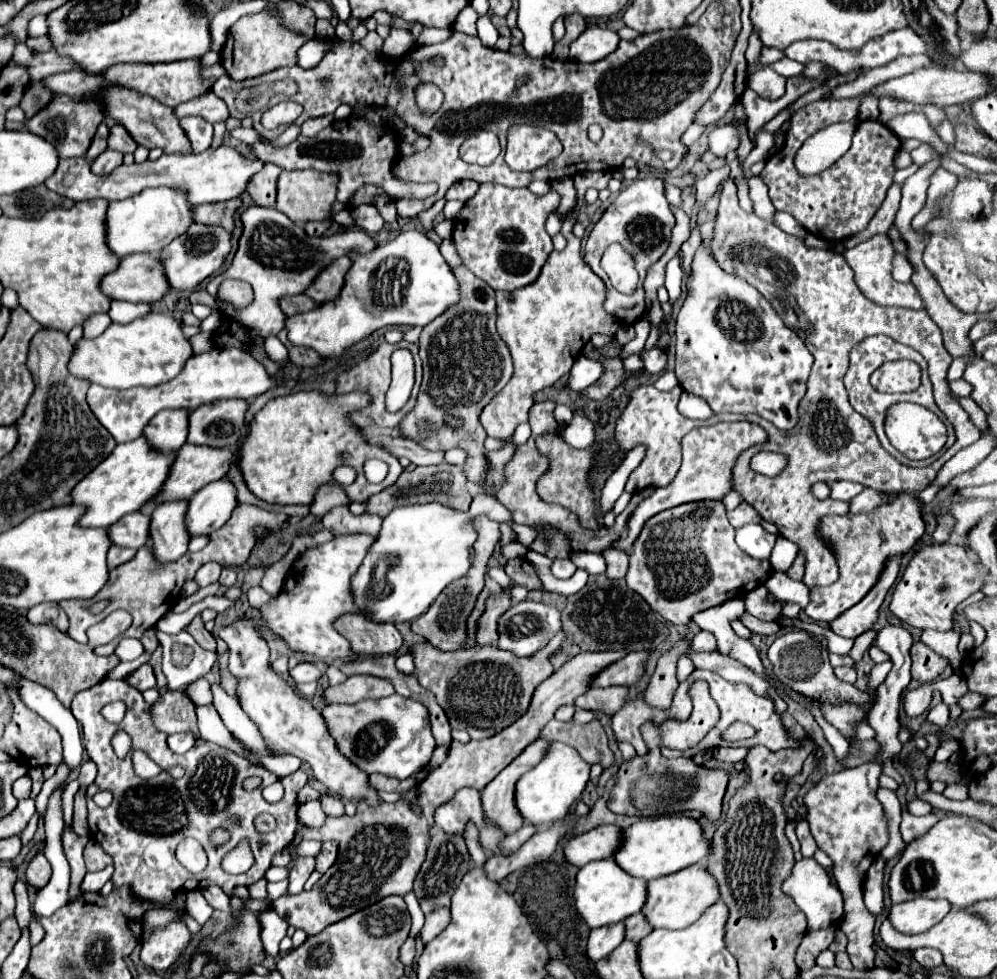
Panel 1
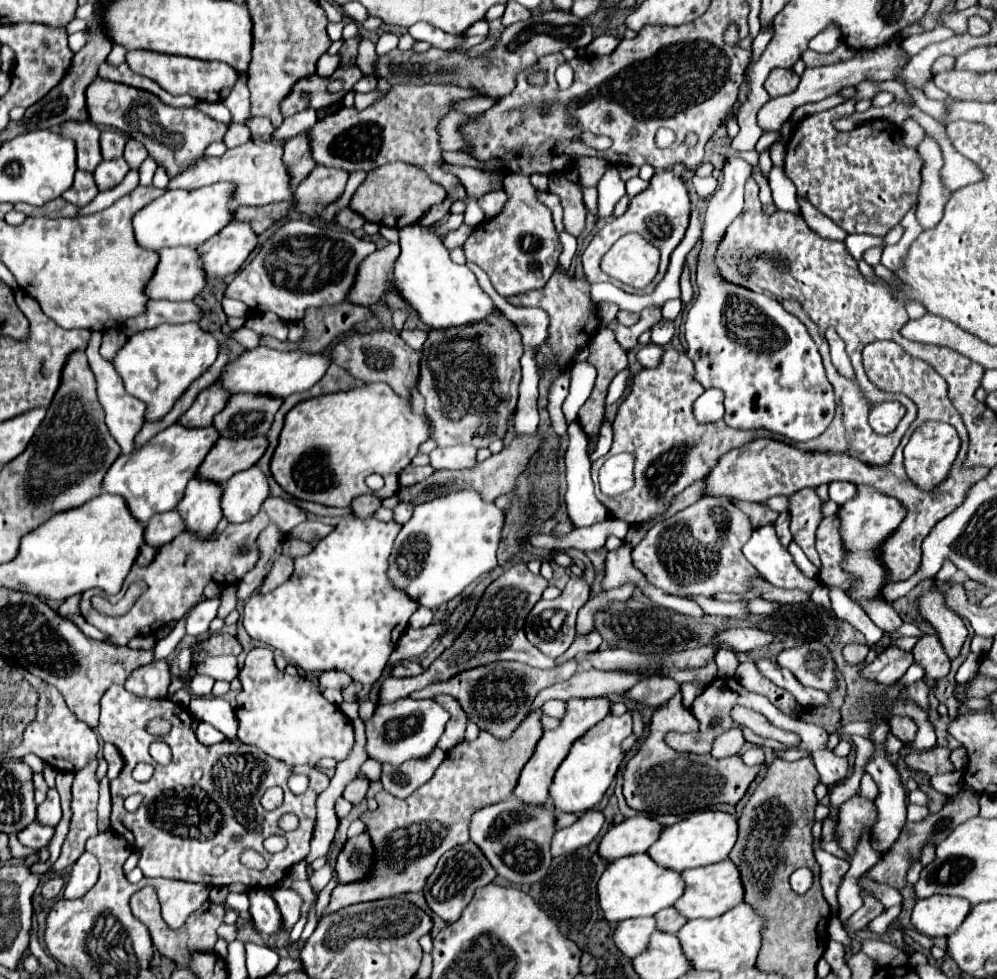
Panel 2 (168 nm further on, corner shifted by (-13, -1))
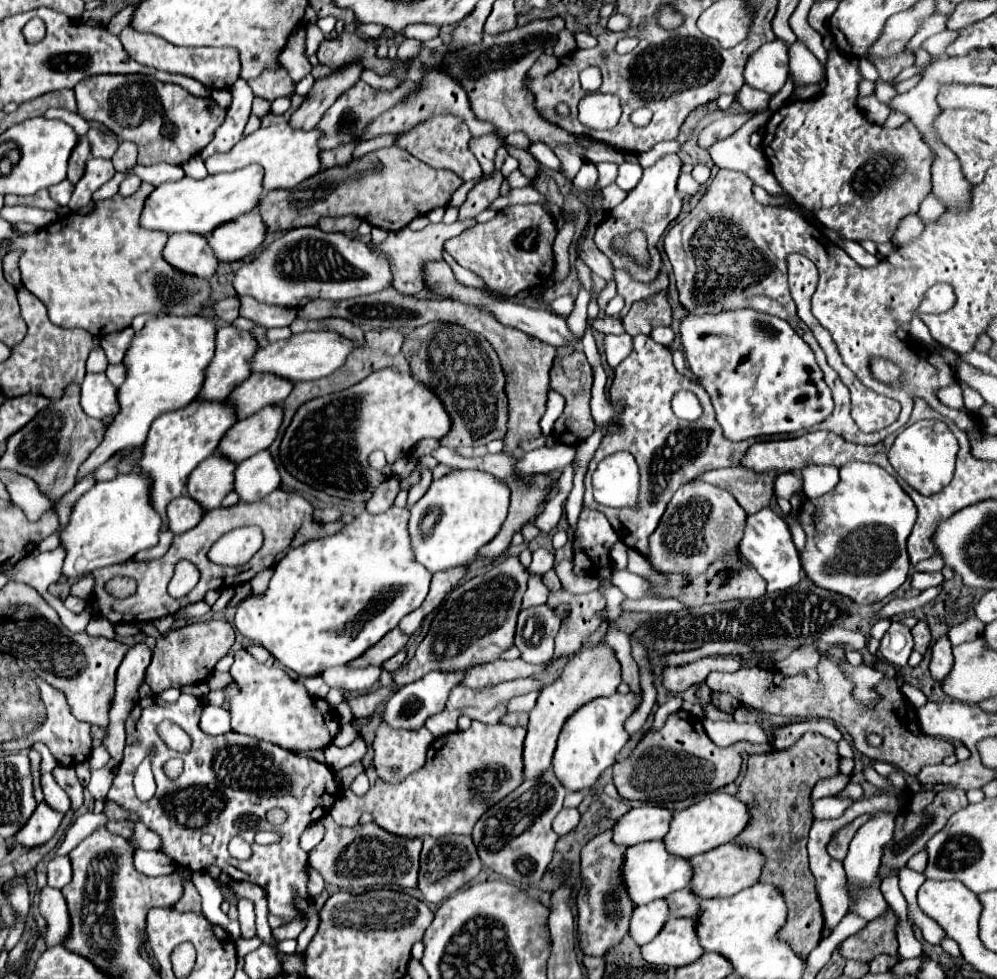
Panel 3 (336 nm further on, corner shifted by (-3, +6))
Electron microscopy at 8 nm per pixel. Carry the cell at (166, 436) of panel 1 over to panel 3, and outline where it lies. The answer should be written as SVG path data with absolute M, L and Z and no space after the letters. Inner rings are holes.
M233 325L219 329L215 357L207 365L207 375L203 379L203 391L199 391L195 401L223 401L223 399L227 399L227 395L251 375L247 359L255 353L255 349L257 349L257 343L253 341L253 337L247 331L239 331Z

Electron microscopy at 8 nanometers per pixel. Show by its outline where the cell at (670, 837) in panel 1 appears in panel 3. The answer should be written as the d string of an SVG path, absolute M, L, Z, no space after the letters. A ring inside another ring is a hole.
M715 793L713 797L705 797L699 803L675 813L671 819L671 829L663 837L663 843L669 853L689 859L693 855L711 851L719 845L733 841L745 829L747 823L749 823L747 807L737 797L731 797L727 793Z

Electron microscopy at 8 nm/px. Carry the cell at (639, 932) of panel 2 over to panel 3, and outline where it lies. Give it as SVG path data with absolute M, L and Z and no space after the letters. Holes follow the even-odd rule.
M657 899L655 903L635 907L635 911L631 915L629 937L635 939L635 943L641 943L641 945L649 943L661 931L667 917L669 917L669 913L667 913L665 899Z

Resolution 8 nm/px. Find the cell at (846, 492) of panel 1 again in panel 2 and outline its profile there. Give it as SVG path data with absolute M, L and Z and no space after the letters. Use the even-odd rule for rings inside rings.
M831 482L831 484L829 484L829 498L841 506L841 504L845 504L849 498L853 498L855 490L857 490L857 488L855 488L853 484L849 484L849 482Z

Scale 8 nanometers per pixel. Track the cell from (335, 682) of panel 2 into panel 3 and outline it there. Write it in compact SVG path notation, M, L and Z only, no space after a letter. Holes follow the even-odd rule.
M331 667L327 671L323 671L323 681L329 687L337 687L337 689L369 689L379 681L379 673L381 667L365 667L365 669L353 669L353 667Z

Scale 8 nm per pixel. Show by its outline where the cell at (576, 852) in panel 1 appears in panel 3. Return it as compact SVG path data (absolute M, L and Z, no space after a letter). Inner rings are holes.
M643 805L627 811L613 825L613 839L619 845L635 845L651 839L663 839L669 831L671 811L659 805Z

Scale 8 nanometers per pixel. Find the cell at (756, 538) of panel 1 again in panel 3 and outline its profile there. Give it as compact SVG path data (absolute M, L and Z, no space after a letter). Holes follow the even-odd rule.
M769 507L747 517L747 527L745 527L745 535L739 543L739 551L753 565L753 569L767 581L767 591L769 593L785 591L787 587L795 587L801 581L803 567L799 563L799 551L793 545L789 527Z

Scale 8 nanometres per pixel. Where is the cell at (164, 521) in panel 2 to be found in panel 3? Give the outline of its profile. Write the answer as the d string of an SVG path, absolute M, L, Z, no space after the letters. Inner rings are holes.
M187 495L171 501L167 505L167 531L179 535L199 523L203 517L203 509Z

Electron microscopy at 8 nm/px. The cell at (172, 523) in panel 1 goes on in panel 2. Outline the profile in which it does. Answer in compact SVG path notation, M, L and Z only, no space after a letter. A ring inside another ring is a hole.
M203 478L189 480L185 498L181 500L181 506L177 506L177 510L185 514L185 522L189 530L207 536L217 528L219 520L223 518L221 496L223 496L221 484Z

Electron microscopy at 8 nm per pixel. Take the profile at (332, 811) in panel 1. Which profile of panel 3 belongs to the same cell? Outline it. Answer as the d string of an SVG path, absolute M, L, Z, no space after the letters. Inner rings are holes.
M357 761L357 763L353 763L353 765L349 765L349 767L341 769L341 771L337 771L335 777L337 777L339 787L341 787L341 789L347 789L347 787L351 785L351 781L353 781L359 773L363 773L363 765L361 765L361 761Z

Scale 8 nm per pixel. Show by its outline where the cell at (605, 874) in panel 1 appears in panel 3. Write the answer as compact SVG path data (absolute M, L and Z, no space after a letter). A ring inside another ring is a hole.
M645 841L633 847L627 847L623 867L621 867L621 879L623 887L633 901L633 905L647 905L655 899L663 899L673 891L685 889L691 881L691 865L687 859L681 859L677 855L669 855L665 851L663 841Z

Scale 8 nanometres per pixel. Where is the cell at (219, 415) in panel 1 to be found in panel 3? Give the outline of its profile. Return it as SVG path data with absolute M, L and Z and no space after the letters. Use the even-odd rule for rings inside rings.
M253 373L227 397L227 403L233 405L233 409L237 411L237 419L247 419L271 403L283 403L291 389L293 383L287 379Z

